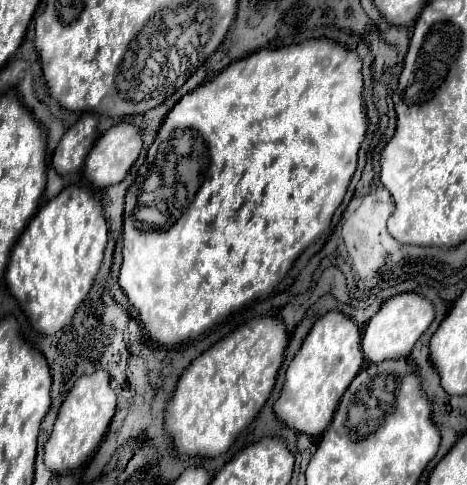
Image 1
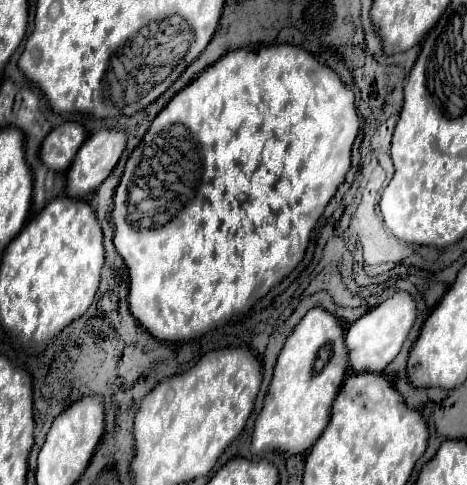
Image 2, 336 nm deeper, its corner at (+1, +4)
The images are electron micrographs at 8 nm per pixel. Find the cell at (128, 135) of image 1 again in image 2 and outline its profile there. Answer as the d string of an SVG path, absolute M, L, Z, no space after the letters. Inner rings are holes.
M101 128L83 142L67 174L67 194L83 198L97 190L117 166L127 144L127 134L115 128Z

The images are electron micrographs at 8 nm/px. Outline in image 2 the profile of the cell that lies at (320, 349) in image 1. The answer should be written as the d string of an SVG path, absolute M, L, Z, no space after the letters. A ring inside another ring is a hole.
M323 308L309 310L297 324L277 358L263 410L255 420L251 442L253 454L261 450L301 454L323 434L331 416L333 400L349 368L349 354L343 338L345 332L339 318Z

